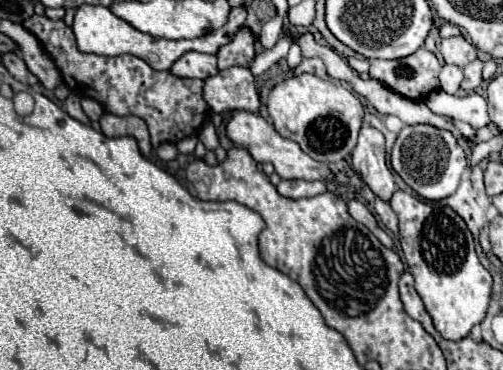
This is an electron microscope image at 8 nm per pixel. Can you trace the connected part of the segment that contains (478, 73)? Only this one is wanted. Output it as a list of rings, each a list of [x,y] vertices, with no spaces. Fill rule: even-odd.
[[[474,60],[464,68],[464,80],[462,80],[462,90],[464,92],[474,92],[482,84],[482,60]]]

